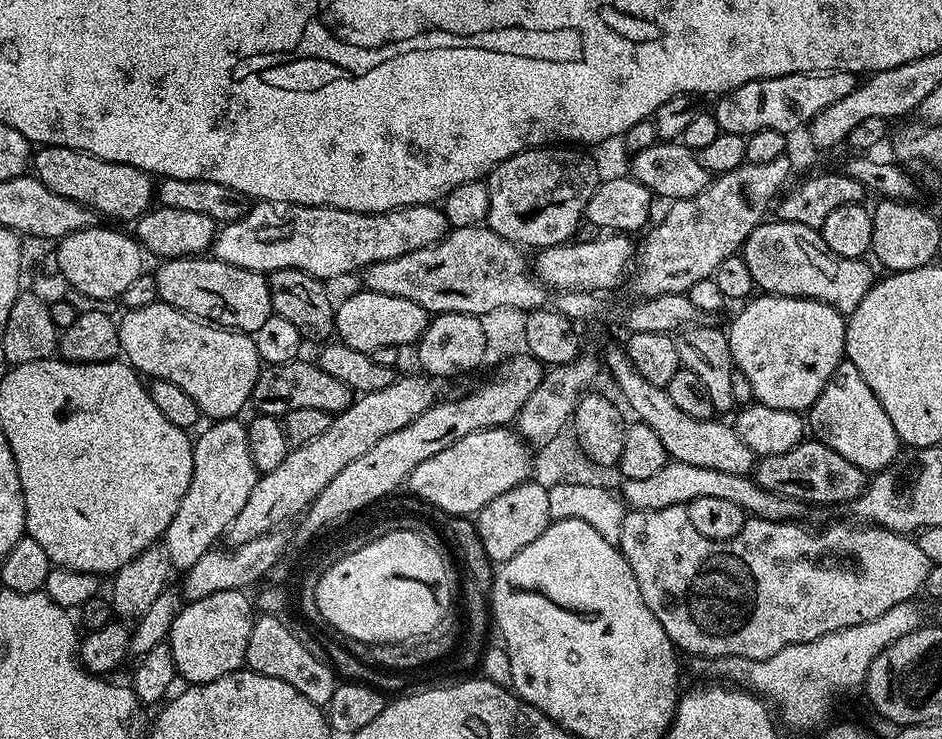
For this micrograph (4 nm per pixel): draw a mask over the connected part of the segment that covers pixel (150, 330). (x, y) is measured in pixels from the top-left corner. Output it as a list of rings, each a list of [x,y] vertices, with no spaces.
[[[159,302],[130,308],[123,314],[118,320],[120,350],[123,359],[137,373],[152,380],[174,382],[174,386],[186,390],[186,394],[198,402],[201,413],[212,416],[213,421],[241,415],[244,404],[246,408],[252,399],[254,382],[262,367],[256,341],[249,333],[197,320]]]

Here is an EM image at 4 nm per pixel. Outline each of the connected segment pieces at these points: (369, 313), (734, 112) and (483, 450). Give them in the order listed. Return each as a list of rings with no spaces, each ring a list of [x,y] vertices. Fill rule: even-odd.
[[[359,291],[353,296],[346,297],[341,304],[339,302],[335,305],[334,332],[339,343],[369,354],[382,346],[403,349],[404,344],[415,345],[420,335],[428,329],[430,313],[422,306],[418,306],[418,302],[410,302],[401,296]]]
[[[795,72],[785,76],[771,76],[765,80],[751,80],[733,92],[723,93],[714,107],[714,115],[721,132],[738,134],[745,138],[758,130],[778,130],[792,134],[795,128],[803,129],[826,106],[834,106],[838,98],[854,91],[858,83],[854,72]]]
[[[511,427],[487,428],[474,434],[466,434],[466,438],[458,438],[454,446],[446,446],[446,450],[438,450],[434,458],[426,458],[422,466],[418,466],[408,476],[407,487],[412,487],[412,492],[420,500],[441,508],[448,516],[466,516],[480,512],[486,506],[486,502],[494,502],[506,490],[514,490],[514,486],[525,483],[533,475],[534,452],[526,443],[519,431]]]

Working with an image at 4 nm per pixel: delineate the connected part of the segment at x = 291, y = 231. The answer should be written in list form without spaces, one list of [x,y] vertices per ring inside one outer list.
[[[262,200],[253,203],[242,219],[223,225],[212,241],[211,255],[217,260],[245,268],[251,272],[271,274],[280,268],[296,268],[320,281],[330,282],[347,272],[359,273],[374,262],[402,258],[414,250],[436,244],[450,231],[443,207],[436,204],[411,204],[405,208],[391,208],[389,212],[351,212],[341,208],[310,208],[307,204]]]

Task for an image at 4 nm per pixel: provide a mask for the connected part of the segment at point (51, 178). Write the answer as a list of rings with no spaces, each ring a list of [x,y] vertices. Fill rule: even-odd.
[[[50,144],[35,149],[34,175],[54,194],[62,194],[62,198],[70,198],[74,202],[84,205],[85,208],[92,209],[93,213],[100,215],[101,212],[102,215],[113,216],[116,220],[135,222],[154,204],[154,180],[149,173],[134,166],[126,166],[118,162],[106,162],[102,158],[67,148],[63,144]]]

